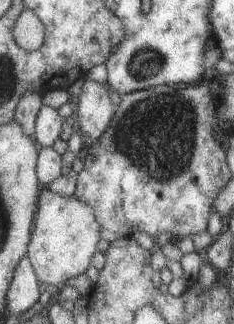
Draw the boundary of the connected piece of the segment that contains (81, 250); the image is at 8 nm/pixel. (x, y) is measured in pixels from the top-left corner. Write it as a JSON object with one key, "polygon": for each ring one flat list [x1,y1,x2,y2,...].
{"polygon":[[47,186,41,187,26,249,27,259,38,281,60,288,67,279,84,273,93,264,99,239,99,227,93,209,87,203,79,201,75,195,59,195]]}

